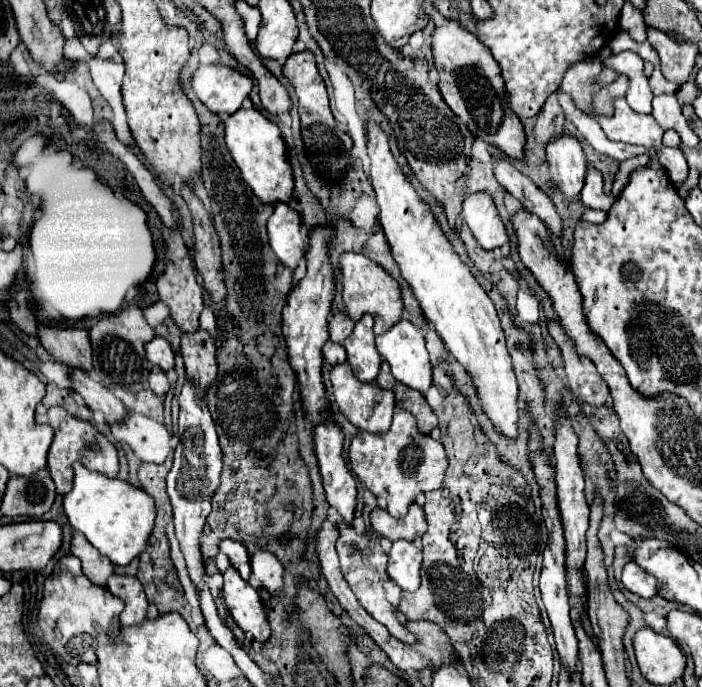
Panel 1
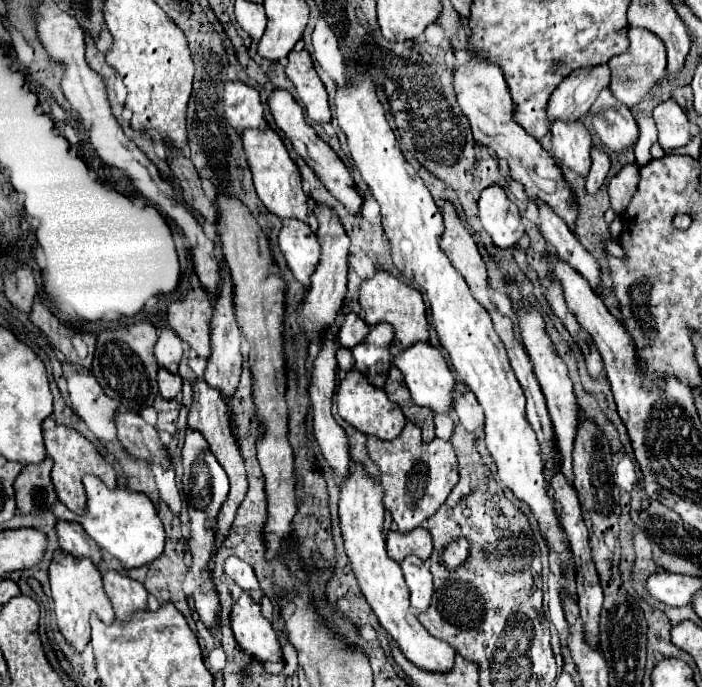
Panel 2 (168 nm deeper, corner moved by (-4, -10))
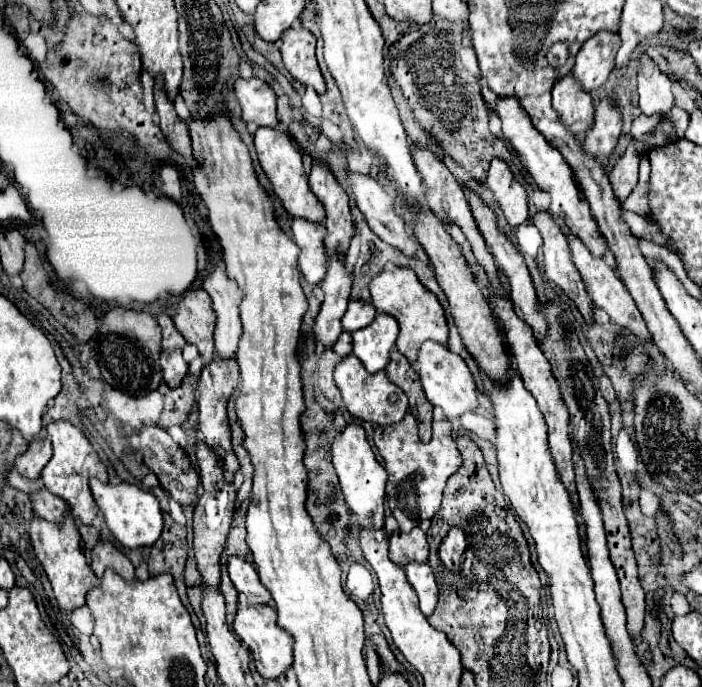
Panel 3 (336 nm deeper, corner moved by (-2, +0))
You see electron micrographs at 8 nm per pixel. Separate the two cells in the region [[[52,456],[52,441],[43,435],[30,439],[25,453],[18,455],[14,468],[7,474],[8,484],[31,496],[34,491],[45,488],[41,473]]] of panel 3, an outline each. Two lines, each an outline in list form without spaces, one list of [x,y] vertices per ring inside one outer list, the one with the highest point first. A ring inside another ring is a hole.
[[[43,435],[30,439],[25,453],[18,455],[14,461],[14,468],[22,477],[36,480],[41,478],[41,473],[52,456],[52,441]]]
[[[16,468],[9,470],[7,480],[11,487],[17,489],[18,491],[22,491],[29,496],[31,496],[31,493],[34,491],[45,488],[45,483],[43,483],[41,478],[36,480],[27,479],[27,477],[22,477]]]

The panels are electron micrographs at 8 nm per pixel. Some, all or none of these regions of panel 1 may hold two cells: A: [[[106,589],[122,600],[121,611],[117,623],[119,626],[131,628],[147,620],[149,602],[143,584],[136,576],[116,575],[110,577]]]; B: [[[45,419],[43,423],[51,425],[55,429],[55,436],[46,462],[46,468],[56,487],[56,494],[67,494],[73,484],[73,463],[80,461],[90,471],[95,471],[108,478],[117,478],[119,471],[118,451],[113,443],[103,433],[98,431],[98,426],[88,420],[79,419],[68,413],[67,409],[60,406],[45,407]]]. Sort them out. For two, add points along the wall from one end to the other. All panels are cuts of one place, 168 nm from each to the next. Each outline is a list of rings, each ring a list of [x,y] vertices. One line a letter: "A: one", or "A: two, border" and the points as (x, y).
A: one
B: one

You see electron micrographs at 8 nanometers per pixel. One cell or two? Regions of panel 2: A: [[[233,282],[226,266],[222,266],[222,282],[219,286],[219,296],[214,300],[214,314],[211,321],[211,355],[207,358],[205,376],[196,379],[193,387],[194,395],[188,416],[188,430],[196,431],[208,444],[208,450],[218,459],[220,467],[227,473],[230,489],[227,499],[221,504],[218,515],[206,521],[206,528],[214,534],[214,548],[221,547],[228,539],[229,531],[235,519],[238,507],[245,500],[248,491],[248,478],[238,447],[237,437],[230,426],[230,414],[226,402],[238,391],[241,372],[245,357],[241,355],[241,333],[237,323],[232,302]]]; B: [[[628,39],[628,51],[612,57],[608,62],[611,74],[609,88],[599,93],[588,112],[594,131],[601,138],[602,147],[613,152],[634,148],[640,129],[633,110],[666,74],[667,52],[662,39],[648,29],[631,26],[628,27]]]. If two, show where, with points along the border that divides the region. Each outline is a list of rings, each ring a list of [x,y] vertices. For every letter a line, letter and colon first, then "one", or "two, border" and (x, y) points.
A: two, border (202, 378), (208, 386), (214, 388), (219, 393), (225, 402)
B: two, border (609, 88), (610, 92), (620, 102), (633, 109)

